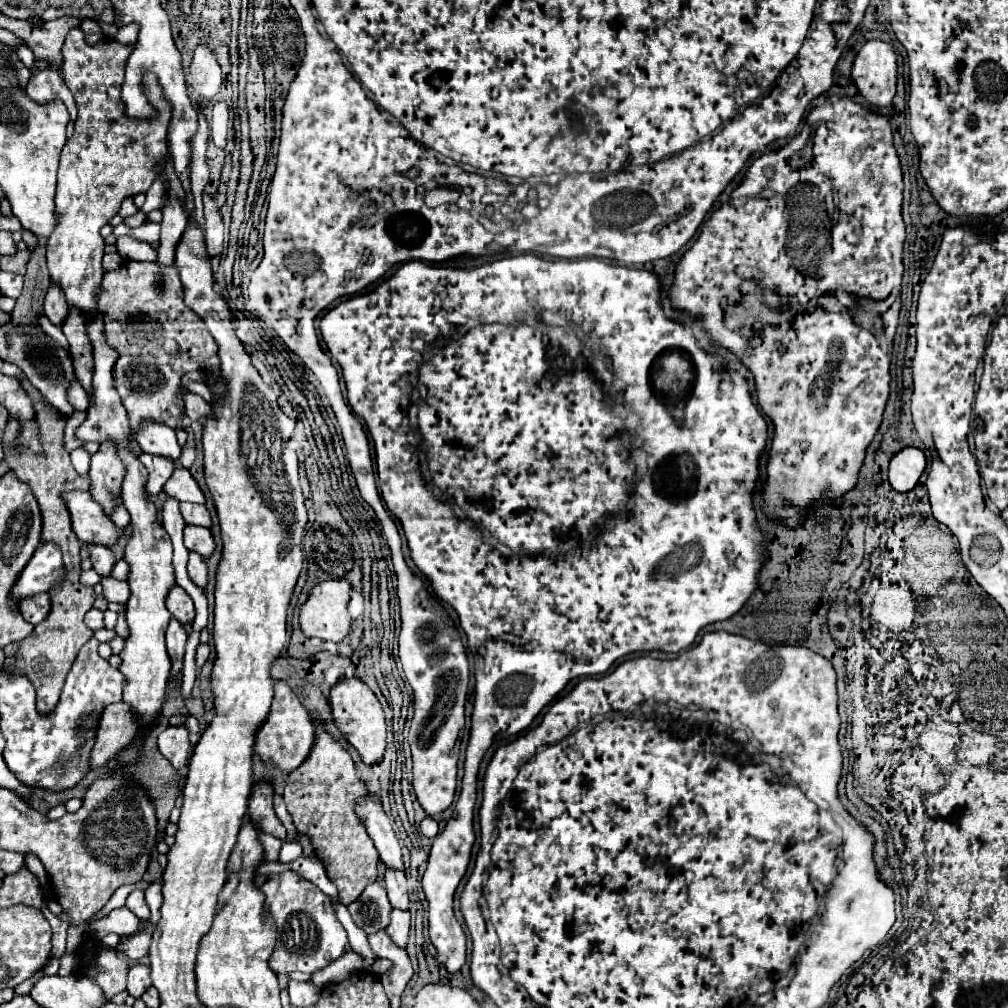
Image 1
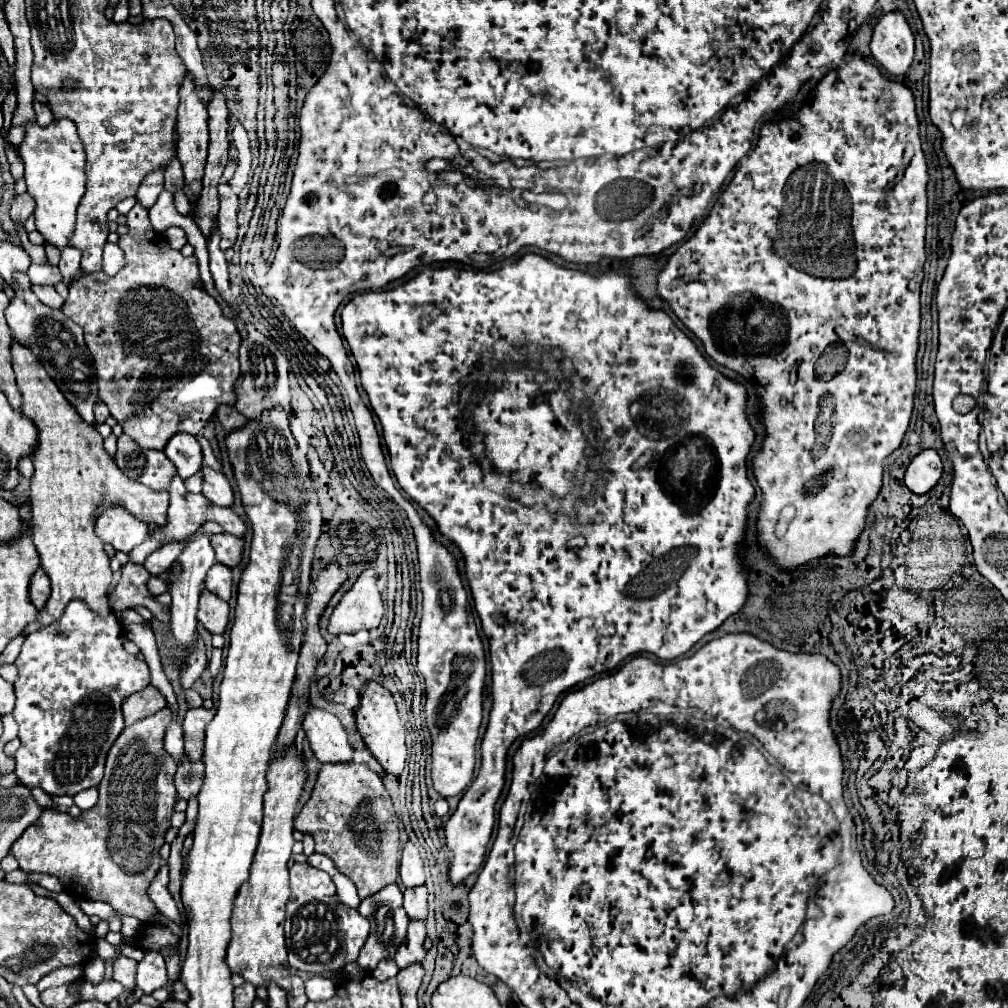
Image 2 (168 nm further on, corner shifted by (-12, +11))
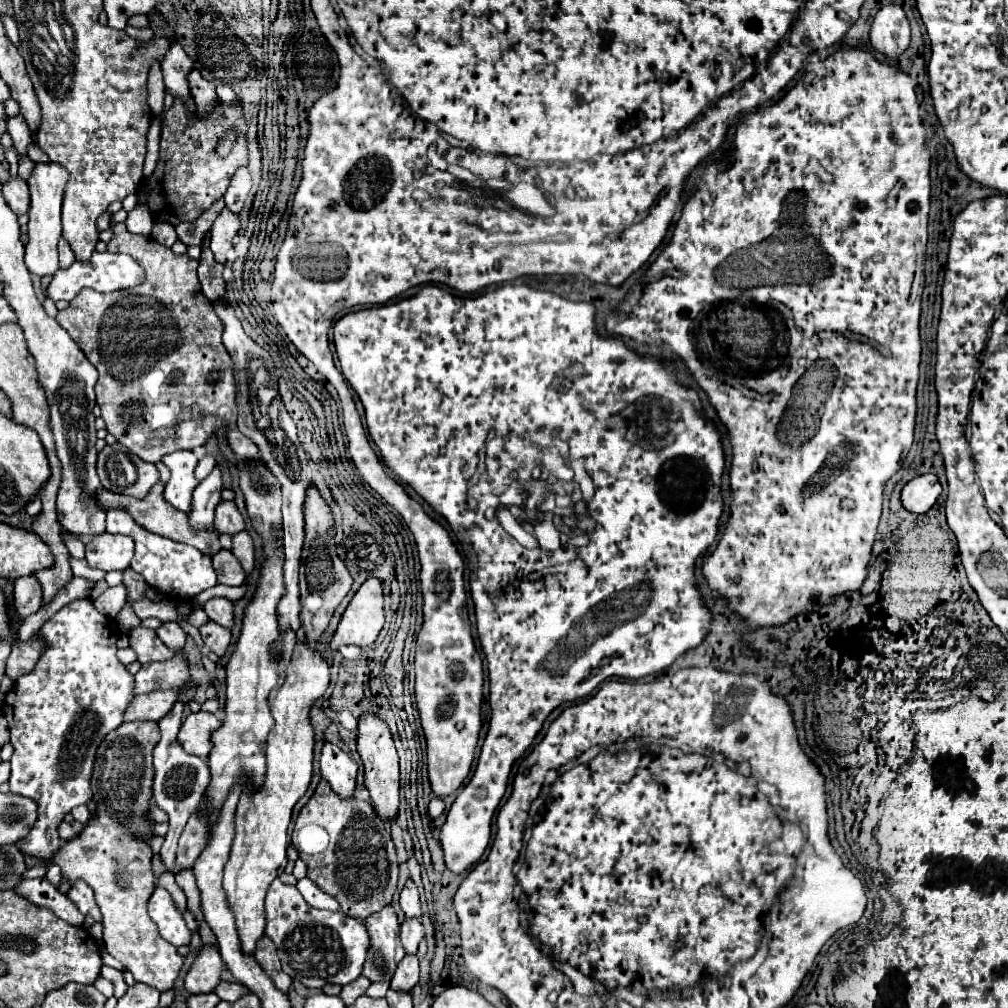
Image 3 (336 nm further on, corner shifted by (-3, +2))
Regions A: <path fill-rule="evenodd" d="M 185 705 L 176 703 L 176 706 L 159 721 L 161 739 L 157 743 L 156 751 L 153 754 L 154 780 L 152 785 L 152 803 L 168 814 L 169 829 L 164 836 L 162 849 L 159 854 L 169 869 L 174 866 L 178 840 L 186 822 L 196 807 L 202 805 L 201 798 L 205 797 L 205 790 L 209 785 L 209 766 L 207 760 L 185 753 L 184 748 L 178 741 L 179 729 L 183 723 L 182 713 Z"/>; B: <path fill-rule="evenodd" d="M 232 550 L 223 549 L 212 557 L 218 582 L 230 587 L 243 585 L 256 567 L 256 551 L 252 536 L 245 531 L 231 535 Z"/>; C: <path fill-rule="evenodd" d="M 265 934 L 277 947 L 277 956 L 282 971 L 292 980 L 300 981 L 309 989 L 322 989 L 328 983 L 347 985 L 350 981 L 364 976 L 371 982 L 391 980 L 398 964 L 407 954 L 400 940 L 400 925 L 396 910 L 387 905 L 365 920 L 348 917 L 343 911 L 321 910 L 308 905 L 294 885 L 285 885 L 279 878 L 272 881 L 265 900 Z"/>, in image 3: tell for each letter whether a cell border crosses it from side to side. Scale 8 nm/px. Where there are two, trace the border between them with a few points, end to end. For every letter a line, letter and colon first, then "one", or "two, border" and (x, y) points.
A: one
B: two, border (232, 550), (231, 552), (237, 558), (243, 568), (243, 572), (247, 576)
C: two, border (365, 920), (364, 923), (370, 942), (361, 975)

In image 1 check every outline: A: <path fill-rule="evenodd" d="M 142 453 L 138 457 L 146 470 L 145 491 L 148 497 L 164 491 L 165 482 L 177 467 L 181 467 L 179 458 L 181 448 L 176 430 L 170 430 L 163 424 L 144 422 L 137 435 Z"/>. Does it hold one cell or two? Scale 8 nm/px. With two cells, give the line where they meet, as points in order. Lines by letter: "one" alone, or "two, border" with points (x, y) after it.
A: two, border (142, 452), (166, 457), (175, 467)

